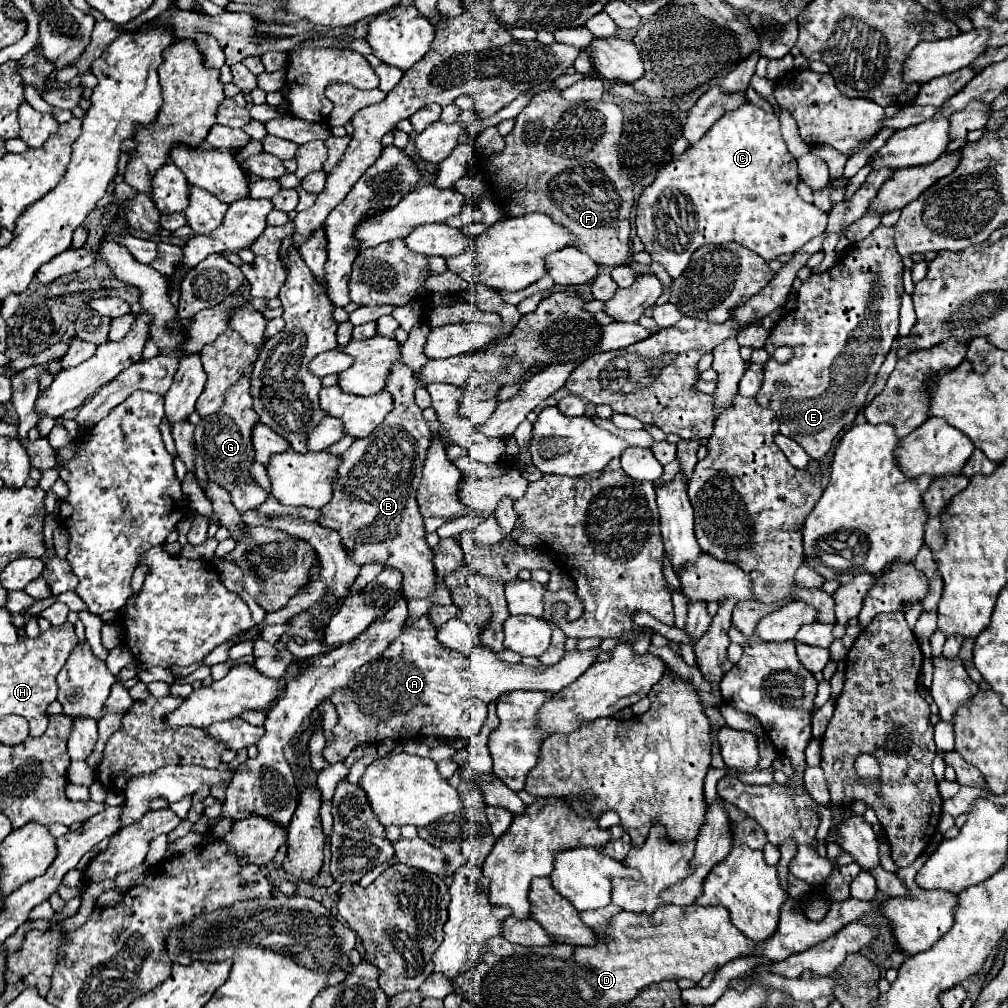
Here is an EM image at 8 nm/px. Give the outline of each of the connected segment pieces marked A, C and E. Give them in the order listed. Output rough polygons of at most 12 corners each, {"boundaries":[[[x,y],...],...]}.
{"boundaries":[[[427,616],[333,692],[355,744],[473,738],[487,704]],[[721,116],[647,186],[671,278],[705,244],[795,254],[827,228],[779,118]],[[879,226],[797,292],[757,400],[813,460],[853,424],[899,328]]]}

